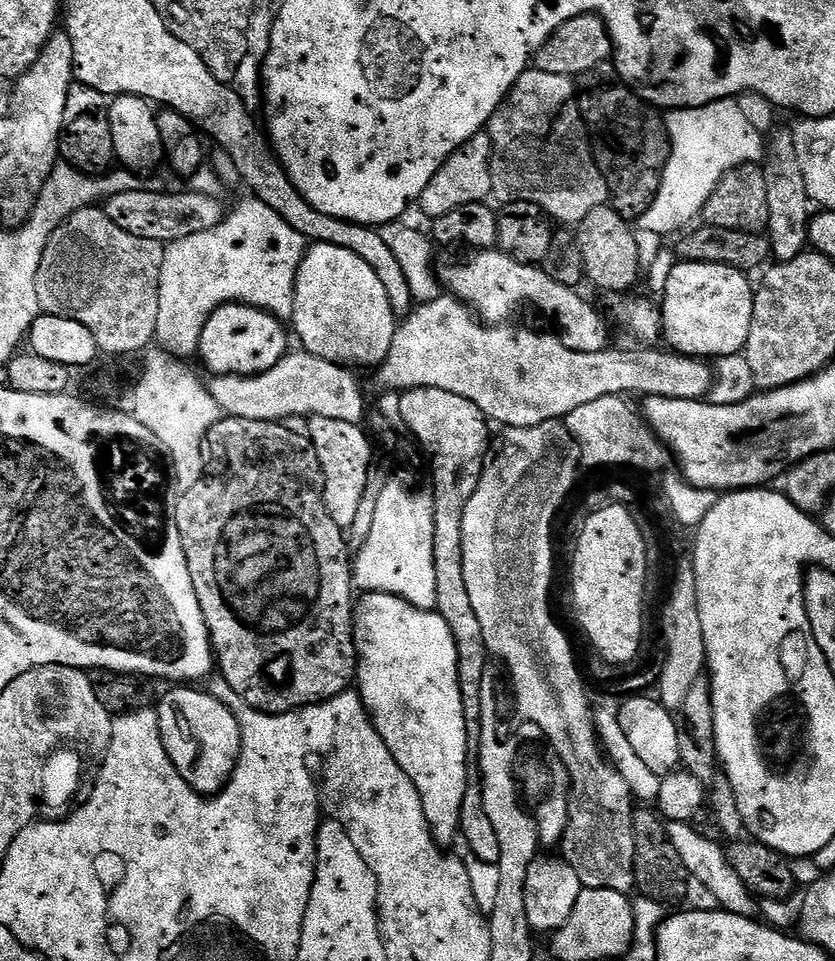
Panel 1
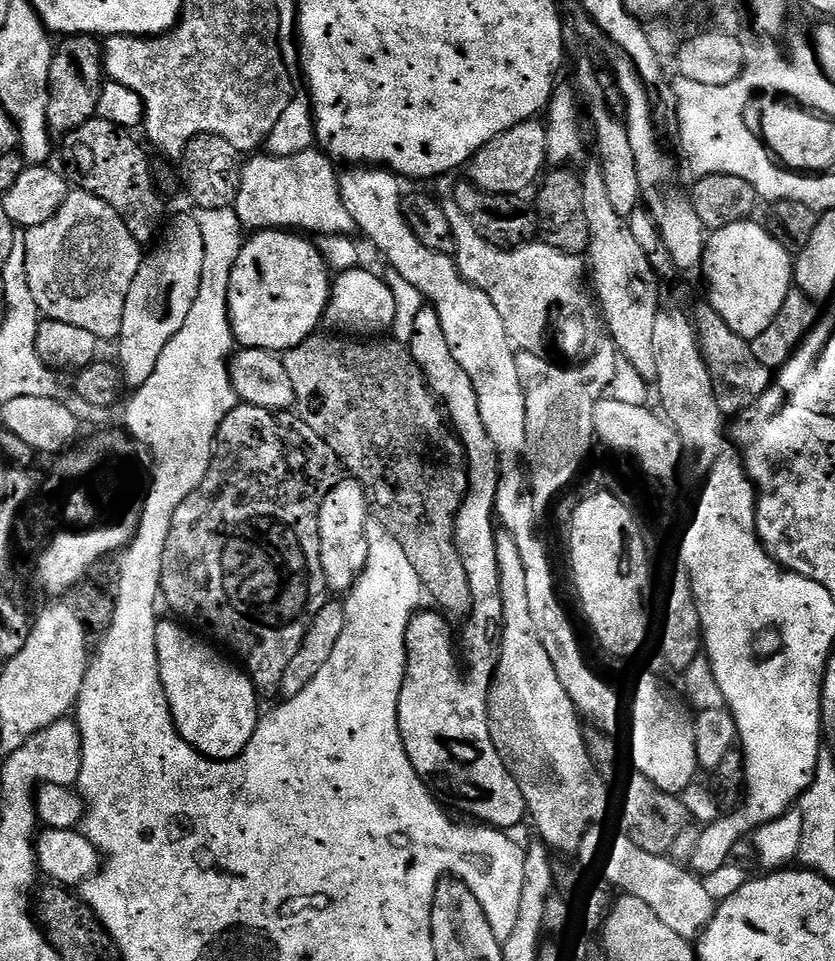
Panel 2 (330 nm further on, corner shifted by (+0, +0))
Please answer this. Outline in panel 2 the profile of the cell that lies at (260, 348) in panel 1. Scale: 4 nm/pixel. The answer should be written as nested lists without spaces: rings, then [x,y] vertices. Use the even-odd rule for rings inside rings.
[[[260,230],[245,239],[228,283],[228,320],[241,349],[261,348],[263,352],[283,354],[319,329],[316,327],[322,324],[328,308],[330,269],[313,241],[308,240],[292,230]]]

